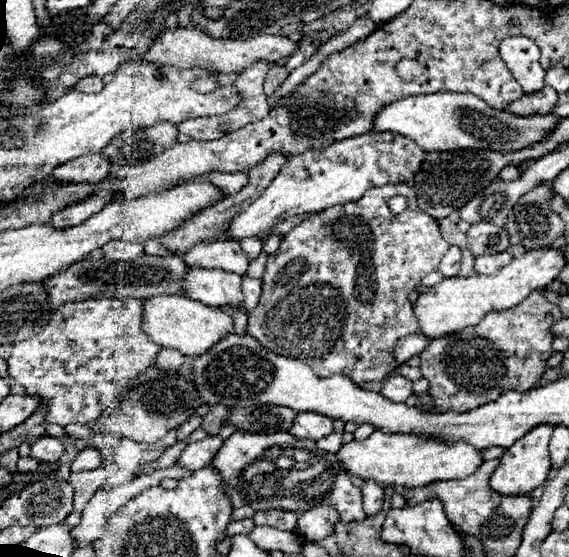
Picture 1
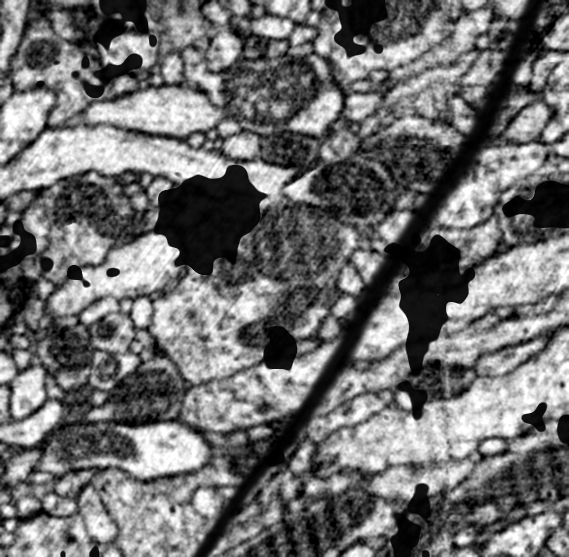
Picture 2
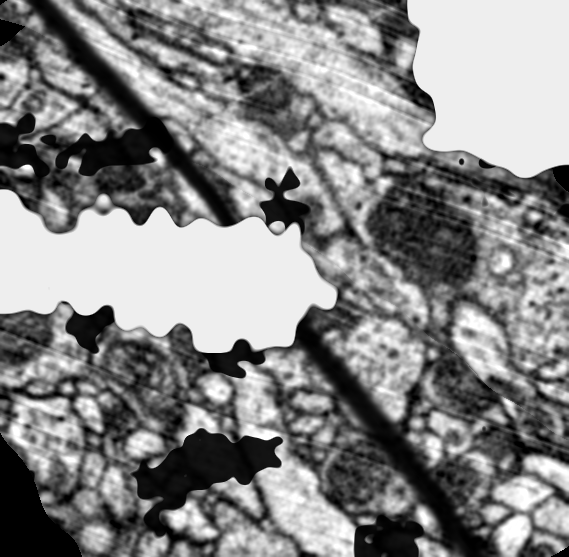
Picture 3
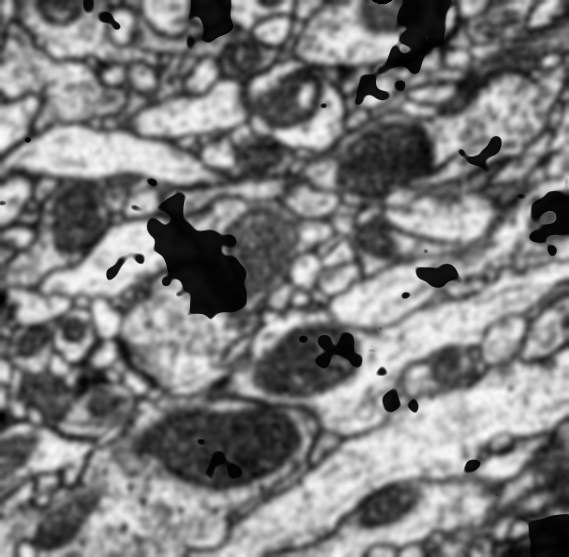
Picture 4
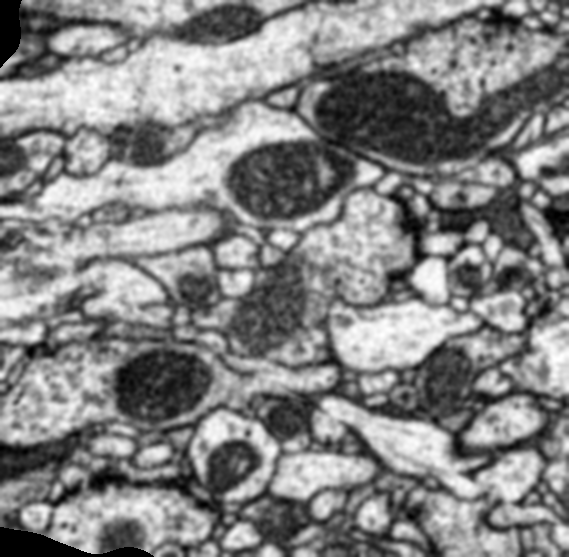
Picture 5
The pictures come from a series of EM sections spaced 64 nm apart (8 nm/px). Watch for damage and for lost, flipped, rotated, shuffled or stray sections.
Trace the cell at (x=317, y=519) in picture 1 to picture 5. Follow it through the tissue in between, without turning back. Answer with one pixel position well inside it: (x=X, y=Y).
(x=322, y=504)

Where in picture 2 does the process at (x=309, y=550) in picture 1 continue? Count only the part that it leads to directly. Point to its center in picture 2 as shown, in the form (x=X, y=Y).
(x=212, y=10)

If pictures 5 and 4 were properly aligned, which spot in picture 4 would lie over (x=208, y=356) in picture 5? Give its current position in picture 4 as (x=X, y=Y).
(x=345, y=200)

